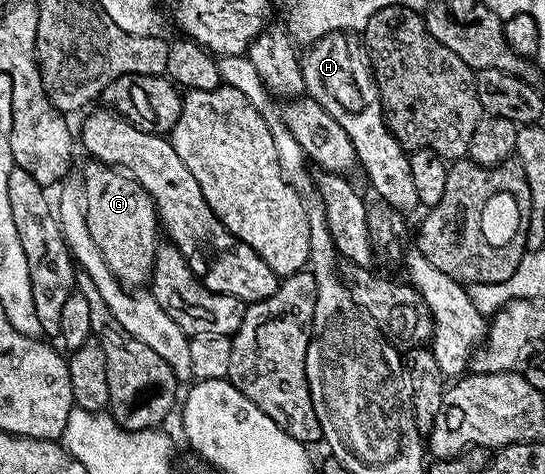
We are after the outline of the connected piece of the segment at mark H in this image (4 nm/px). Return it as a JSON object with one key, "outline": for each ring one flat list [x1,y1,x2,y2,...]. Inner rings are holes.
{"outline":[[346,33,325,35,302,51,299,67,303,89,347,132,375,196,399,213,409,214,420,207,410,173,410,155,387,126,383,102,368,59,362,53,354,54,347,38,350,37]]}

